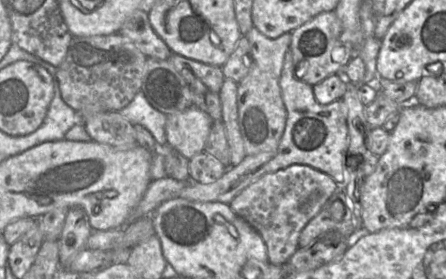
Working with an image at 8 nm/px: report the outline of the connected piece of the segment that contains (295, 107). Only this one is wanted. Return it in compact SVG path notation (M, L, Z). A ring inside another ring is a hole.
M290 50L284 56L280 77L281 96L286 108L286 126L278 147L273 151L247 155L237 166L228 167L215 182L202 184L189 181L179 192L178 198L195 202L230 202L251 183L265 174L274 173L292 164L305 164L331 176L338 185L346 185L344 157L348 147L348 127L345 105L336 100L328 105L319 104L313 94L313 86L295 76Z

